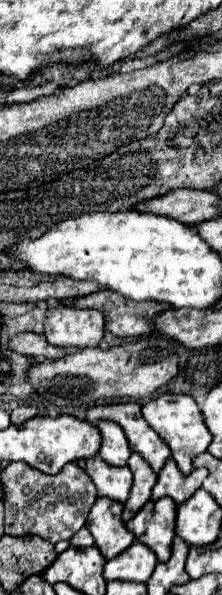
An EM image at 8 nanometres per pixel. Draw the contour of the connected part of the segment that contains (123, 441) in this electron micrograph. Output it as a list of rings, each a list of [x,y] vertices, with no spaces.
[[[101,420],[97,422],[97,428],[101,430],[101,436],[103,436],[99,456],[111,466],[125,466],[131,450],[129,450],[125,432],[121,430],[121,426],[117,422]]]

